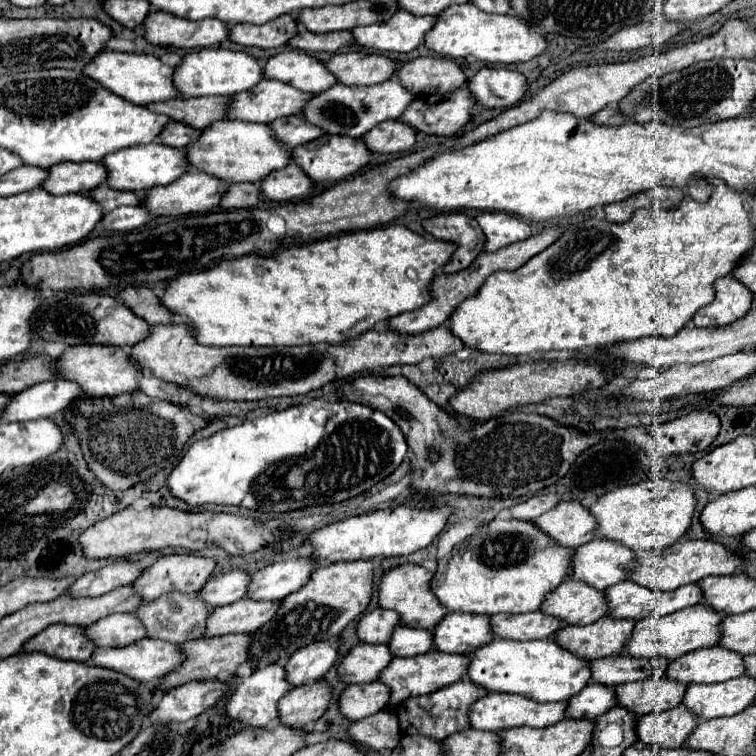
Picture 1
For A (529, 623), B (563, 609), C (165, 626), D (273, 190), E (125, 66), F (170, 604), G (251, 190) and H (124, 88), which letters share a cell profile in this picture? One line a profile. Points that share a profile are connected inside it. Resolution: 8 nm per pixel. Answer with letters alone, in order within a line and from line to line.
A
B
C F
D
E H
G

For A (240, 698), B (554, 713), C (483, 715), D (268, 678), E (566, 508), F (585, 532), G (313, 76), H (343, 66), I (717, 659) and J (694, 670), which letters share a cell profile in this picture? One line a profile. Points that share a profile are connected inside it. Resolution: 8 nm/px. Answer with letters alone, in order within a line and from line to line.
A D
B C
E F
G
H
I J

